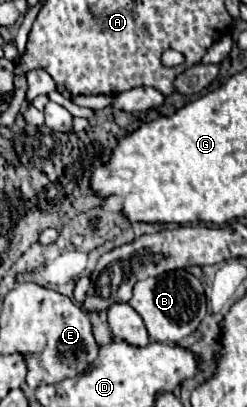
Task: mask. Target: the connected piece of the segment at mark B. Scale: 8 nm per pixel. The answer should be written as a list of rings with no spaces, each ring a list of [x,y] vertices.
[[[184,269],[138,281],[128,305],[142,317],[150,341],[158,343],[178,343],[180,339],[192,335],[206,315],[206,297],[202,283]]]

